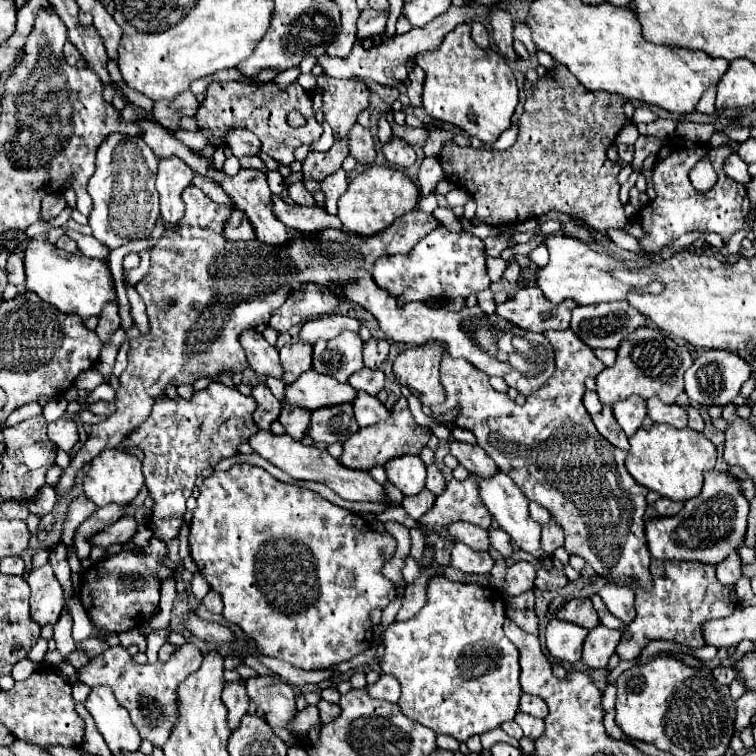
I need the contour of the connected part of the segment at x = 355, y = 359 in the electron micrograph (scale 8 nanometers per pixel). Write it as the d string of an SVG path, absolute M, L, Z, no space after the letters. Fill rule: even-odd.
M343 332L333 340L319 340L313 346L313 370L345 384L353 372L363 368L361 348L363 340L353 332Z

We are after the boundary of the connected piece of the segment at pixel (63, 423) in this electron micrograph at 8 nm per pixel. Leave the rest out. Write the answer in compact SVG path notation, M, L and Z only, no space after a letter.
M59 418L59 420L51 422L49 424L49 440L57 448L71 452L75 448L75 444L79 442L79 432L77 432L75 422L69 418Z

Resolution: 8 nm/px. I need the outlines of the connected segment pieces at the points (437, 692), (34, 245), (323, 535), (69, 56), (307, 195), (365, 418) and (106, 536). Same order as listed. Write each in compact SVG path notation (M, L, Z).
M447 578L431 580L427 588L427 604L407 622L393 622L383 634L385 646L379 668L393 674L401 684L399 708L401 712L431 728L437 734L449 734L459 742L469 736L499 728L503 722L513 720L519 708L519 652L517 646L503 632L505 602L497 588L451 582Z
M31 240L25 248L23 262L27 272L27 290L39 294L41 300L57 306L61 312L73 312L87 320L91 316L101 316L105 304L117 304L115 282L107 260L89 258L81 250L57 250L47 240Z
M235 464L227 472L213 472L207 476L199 488L199 498L197 498L197 508L193 512L191 520L191 534L189 534L189 548L191 548L191 558L199 568L199 574L209 582L213 590L217 590L223 598L225 610L223 618L231 624L237 624L247 636L251 636L257 644L257 648L273 658L283 658L285 662L293 664L295 668L303 670L323 670L331 668L343 660L349 660L363 650L373 640L373 628L369 620L369 612L373 608L385 608L393 598L395 598L395 586L381 574L381 566L391 558L395 552L395 540L387 532L377 532L371 526L365 524L365 520L345 508L339 508L331 504L329 500L321 498L317 492L309 488L299 488L295 484L285 484L273 478L269 472L265 472L259 466L251 464Z
M69 42L65 44L65 60L67 60L67 64L71 64L75 68L83 68L85 66L85 60L81 58L79 50L73 44L69 44Z
M291 182L291 184L287 184L287 192L295 200L295 204L301 204L301 206L313 206L315 204L313 194L303 186L303 182Z
M357 392L357 400L353 402L353 412L359 426L371 426L389 416L389 410L377 396L369 396L367 392Z
M127 516L127 518L121 518L117 520L115 524L111 524L109 528L101 530L99 534L95 534L91 538L91 544L95 546L111 546L111 544L129 544L133 540L137 532L137 522L135 518Z

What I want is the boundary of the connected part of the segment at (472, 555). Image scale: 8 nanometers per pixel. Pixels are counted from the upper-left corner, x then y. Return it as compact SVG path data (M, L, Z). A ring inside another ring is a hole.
M457 542L451 552L451 566L465 572L465 574L485 574L489 576L491 568L495 566L495 560L489 552L473 550L463 542Z

